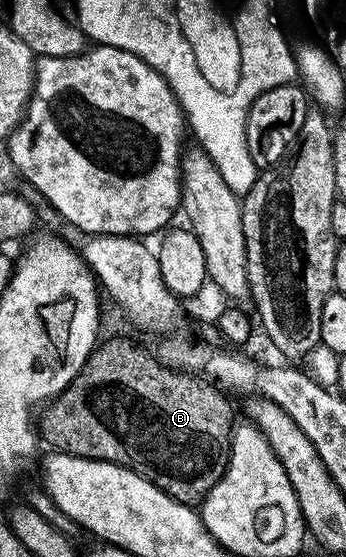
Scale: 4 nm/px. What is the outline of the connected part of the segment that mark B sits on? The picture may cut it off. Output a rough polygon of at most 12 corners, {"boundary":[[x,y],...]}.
{"boundary":[[129,338],[44,407],[54,451],[200,504],[232,404]]}

